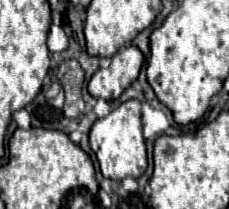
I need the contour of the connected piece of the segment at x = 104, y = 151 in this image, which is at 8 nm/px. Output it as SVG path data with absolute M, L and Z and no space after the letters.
M129 99L115 107L107 117L97 119L89 133L89 145L101 165L103 177L115 181L121 181L125 177L139 179L147 169L147 151L141 133L141 103L137 99Z

